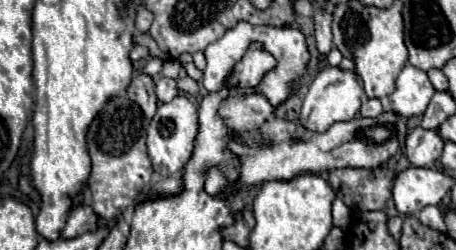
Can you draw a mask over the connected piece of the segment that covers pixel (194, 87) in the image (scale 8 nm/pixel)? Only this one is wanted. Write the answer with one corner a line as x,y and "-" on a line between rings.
184,76
184,78
176,78
176,84
178,84
178,90
188,94
188,96
200,96
200,84
196,80
192,80
190,76

